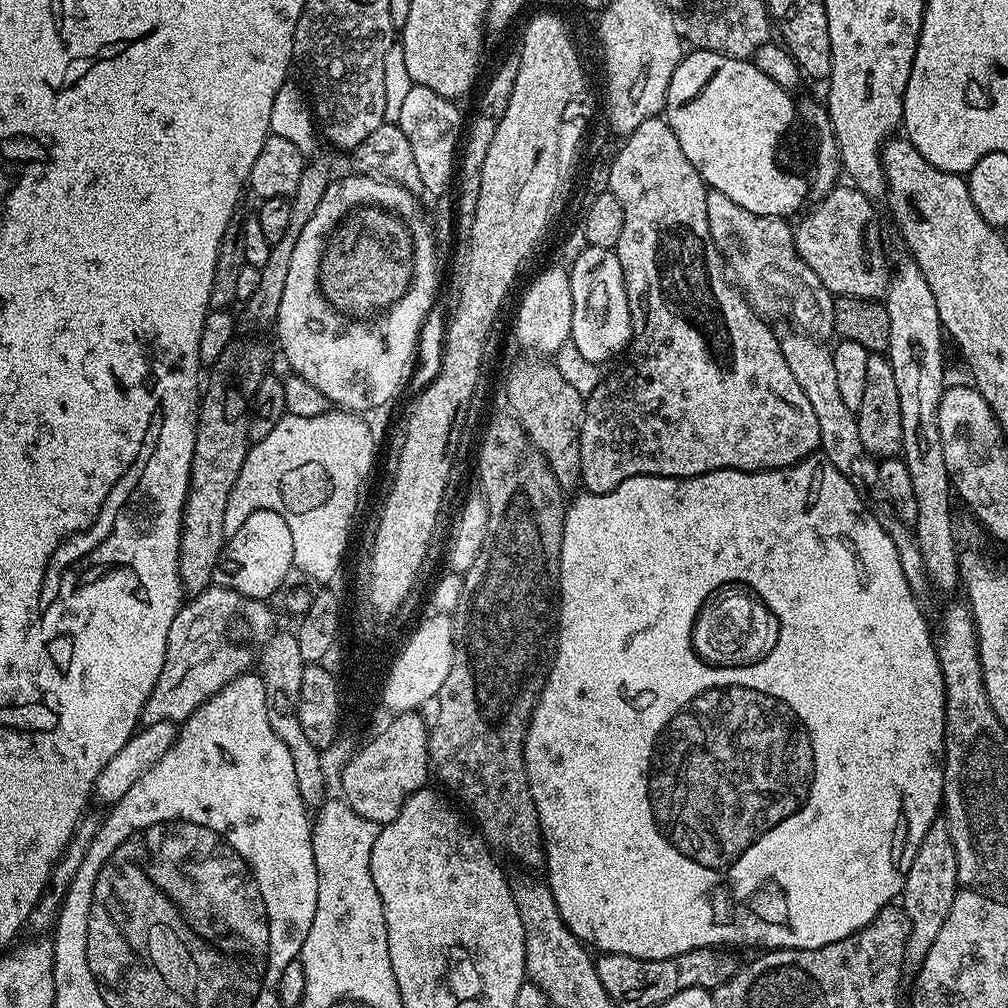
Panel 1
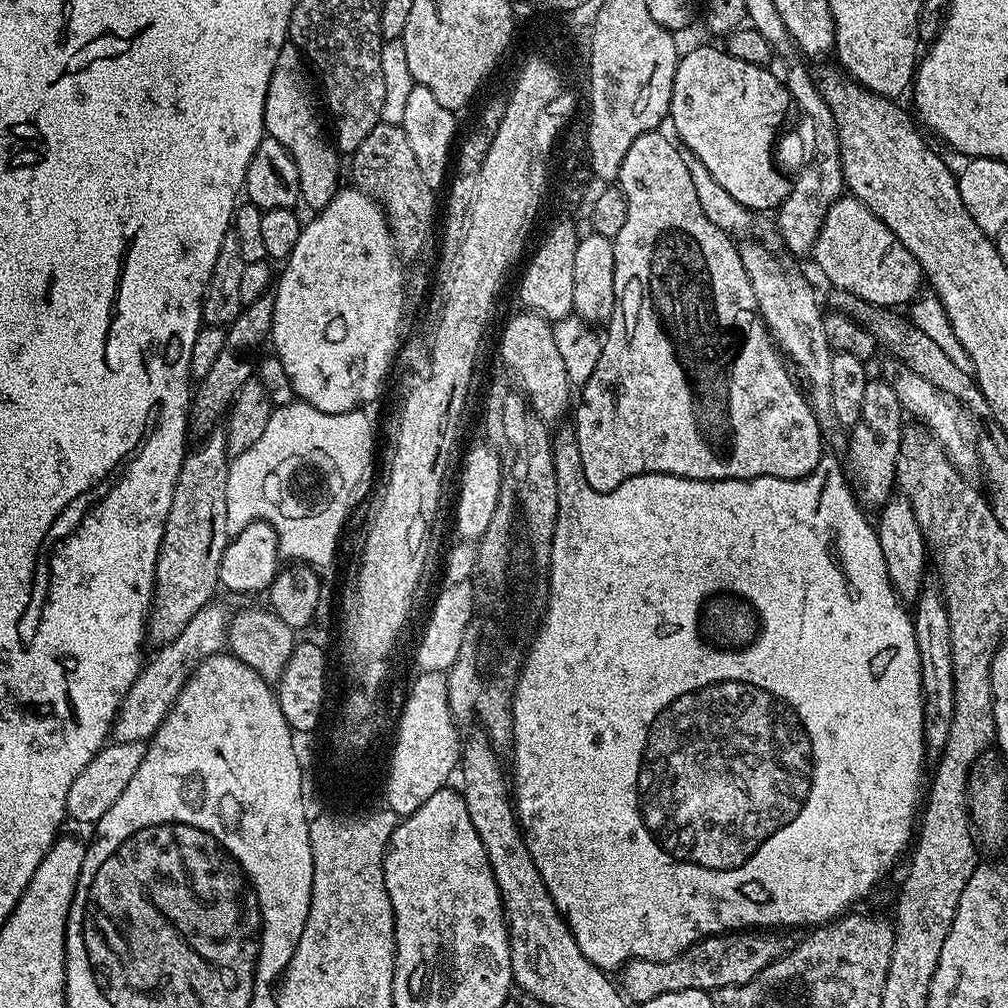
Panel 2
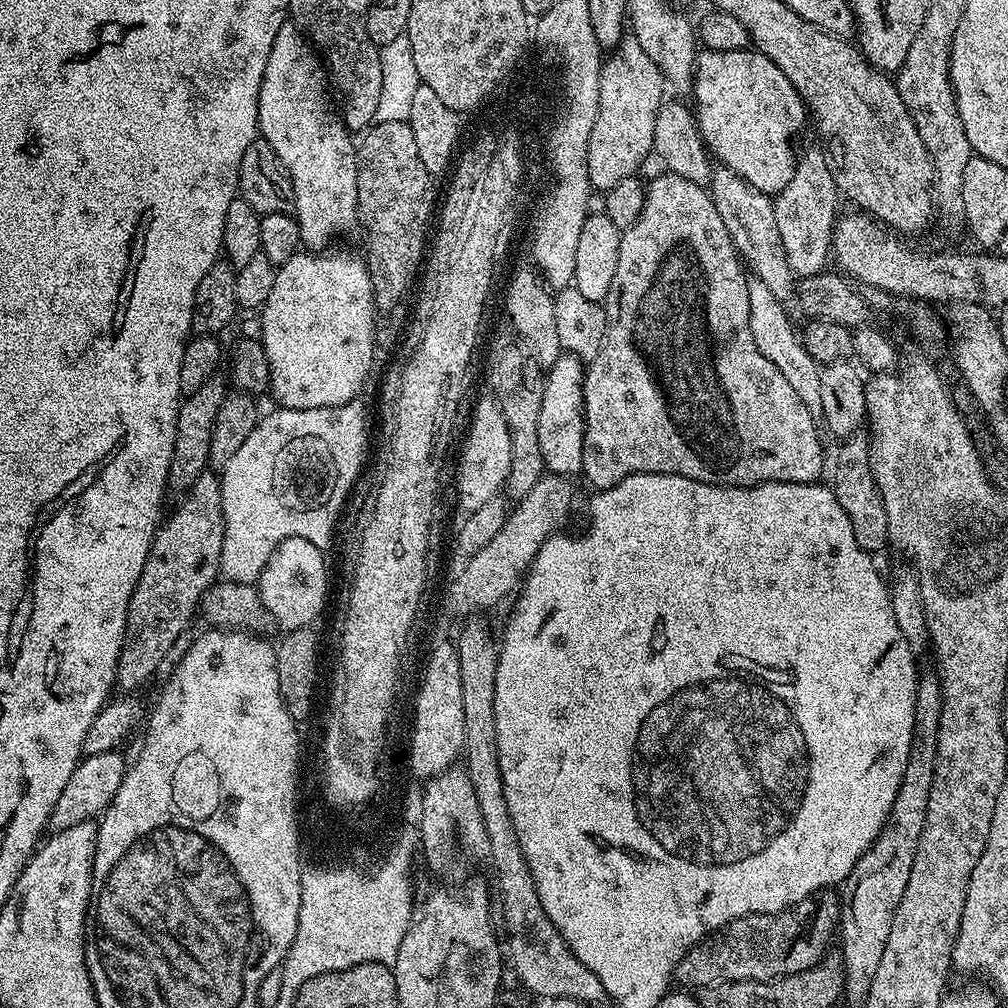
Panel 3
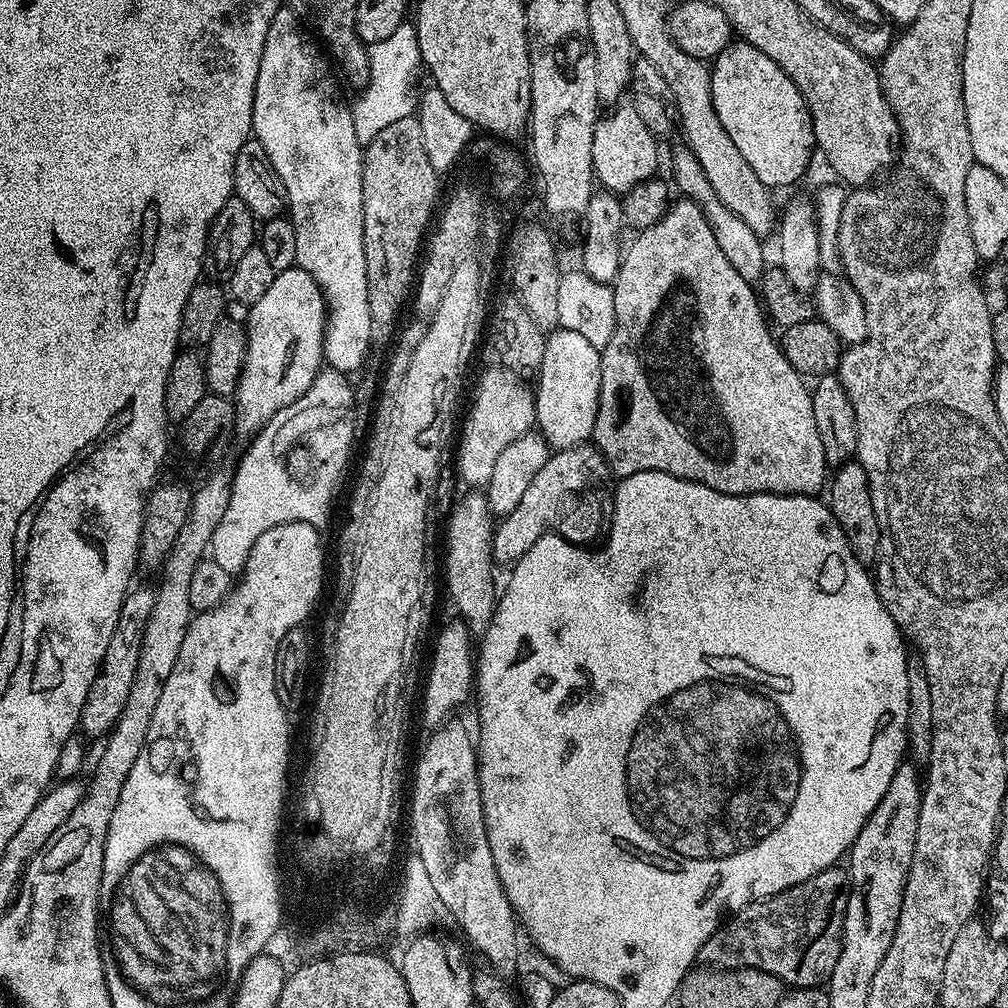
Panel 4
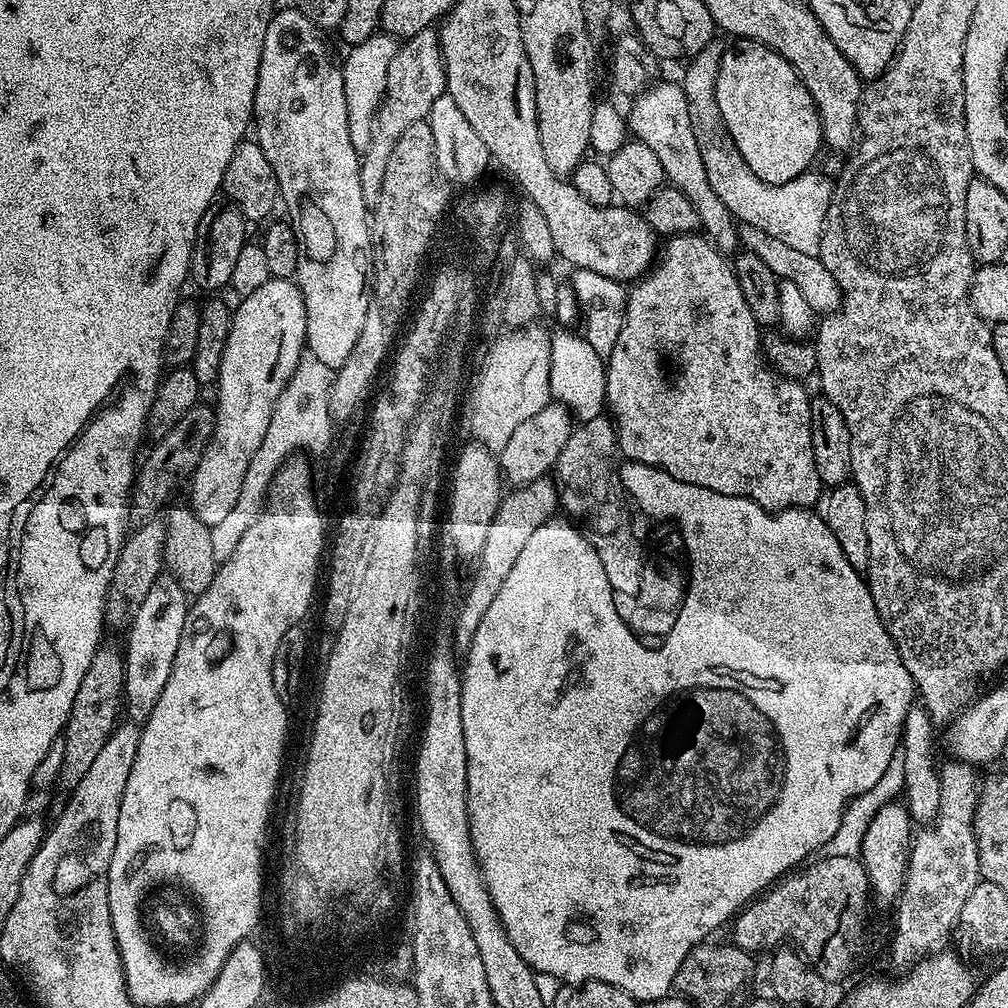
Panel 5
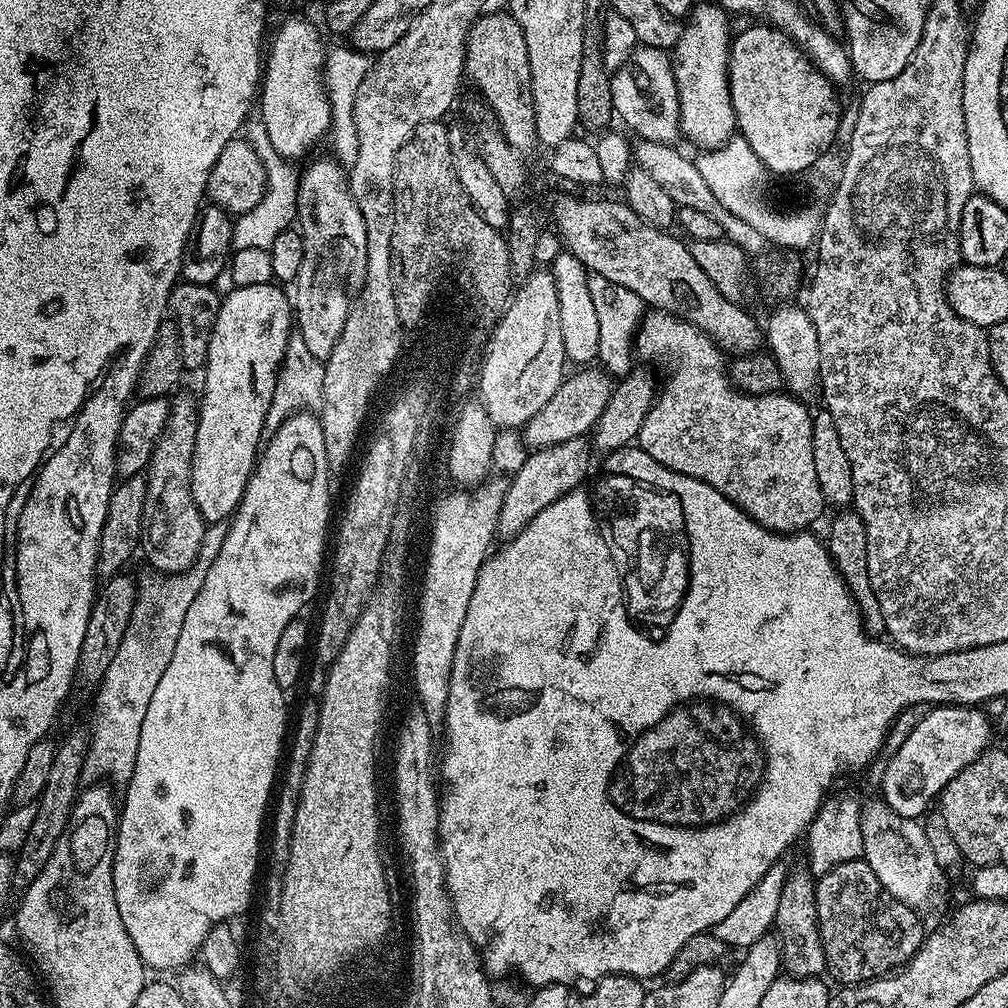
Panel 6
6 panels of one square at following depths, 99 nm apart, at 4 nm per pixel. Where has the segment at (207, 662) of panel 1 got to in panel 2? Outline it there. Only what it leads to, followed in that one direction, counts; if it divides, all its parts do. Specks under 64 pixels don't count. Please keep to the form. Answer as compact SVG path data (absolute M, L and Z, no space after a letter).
M210 602L186 622L186 630L178 634L170 643L163 645L156 657L149 659L141 667L138 678L126 698L121 702L116 720L112 723L111 739L117 744L122 742L147 742L162 726L162 722L170 714L178 694L184 688L193 670L208 656L215 656L225 651L228 643L228 626L230 612L217 602Z

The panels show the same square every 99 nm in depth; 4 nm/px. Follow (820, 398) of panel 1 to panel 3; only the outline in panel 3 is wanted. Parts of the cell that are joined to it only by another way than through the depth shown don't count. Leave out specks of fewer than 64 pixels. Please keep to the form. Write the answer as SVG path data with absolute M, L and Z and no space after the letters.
M725 166L713 167L710 195L714 206L718 206L722 223L726 226L726 230L730 230L730 238L736 251L747 264L751 275L762 278L762 282L766 282L766 286L774 290L779 300L791 301L792 291L794 294L798 288L798 277L787 262L781 235L778 232L773 197L750 186L750 182L746 182L734 170Z

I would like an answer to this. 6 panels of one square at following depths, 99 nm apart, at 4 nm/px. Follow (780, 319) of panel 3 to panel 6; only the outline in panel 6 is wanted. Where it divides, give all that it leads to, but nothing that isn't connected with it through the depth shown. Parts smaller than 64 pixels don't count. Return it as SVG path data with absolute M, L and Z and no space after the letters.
M637 46L632 56L617 72L611 73L613 88L613 110L618 120L625 124L633 137L659 144L675 145L676 139L681 139L680 131L680 103L678 102L678 86L674 78L672 61L669 53L662 48Z

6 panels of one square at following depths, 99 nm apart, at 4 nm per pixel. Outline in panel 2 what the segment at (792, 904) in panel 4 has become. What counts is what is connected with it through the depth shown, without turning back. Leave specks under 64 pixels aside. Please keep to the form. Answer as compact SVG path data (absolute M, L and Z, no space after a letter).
M737 930L703 938L669 960L629 960L619 969L618 987L625 1000L636 1006L643 1006L658 994L674 994L674 990L711 993L717 988L733 988L767 973L771 964L784 955L786 943L780 936L776 930Z

